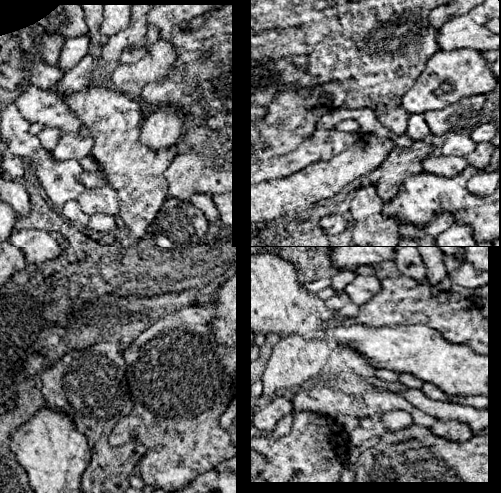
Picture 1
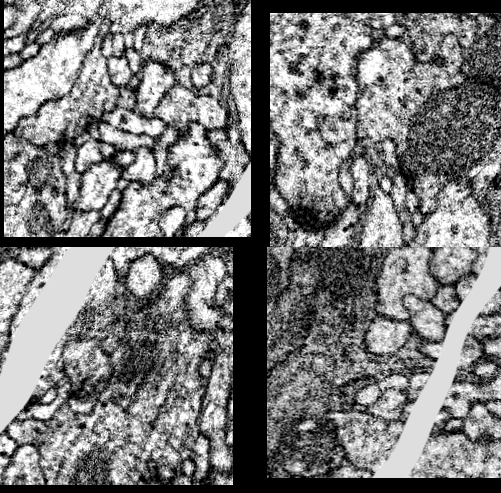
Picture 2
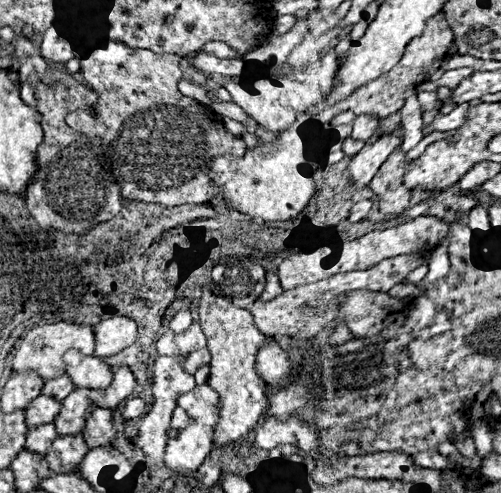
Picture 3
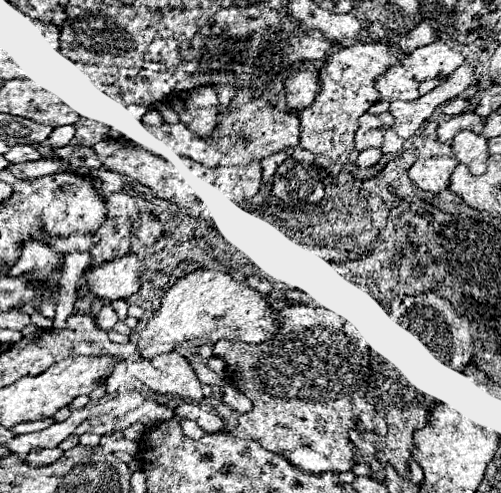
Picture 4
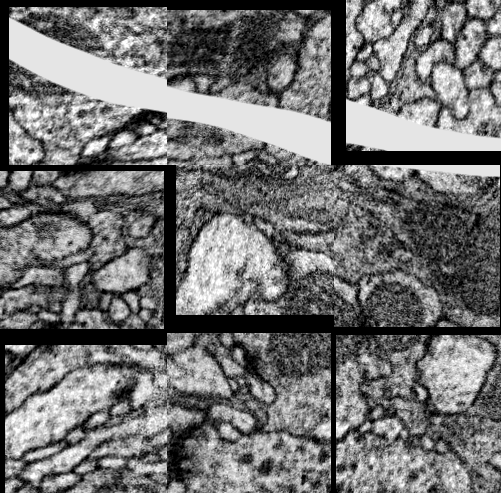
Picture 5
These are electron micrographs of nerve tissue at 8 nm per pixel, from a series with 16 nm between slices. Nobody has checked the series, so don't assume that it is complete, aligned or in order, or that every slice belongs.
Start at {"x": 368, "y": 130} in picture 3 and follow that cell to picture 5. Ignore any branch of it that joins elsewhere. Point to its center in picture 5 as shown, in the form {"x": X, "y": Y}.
{"x": 119, "y": 308}

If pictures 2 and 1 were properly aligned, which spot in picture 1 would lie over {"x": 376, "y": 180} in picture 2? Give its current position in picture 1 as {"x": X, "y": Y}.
{"x": 261, "y": 399}

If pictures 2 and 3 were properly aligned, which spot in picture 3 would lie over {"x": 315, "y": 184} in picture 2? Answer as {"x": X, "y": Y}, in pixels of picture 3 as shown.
{"x": 229, "y": 16}

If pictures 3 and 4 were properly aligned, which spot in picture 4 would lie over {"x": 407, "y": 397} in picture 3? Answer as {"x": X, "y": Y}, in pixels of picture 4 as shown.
{"x": 190, "y": 17}

